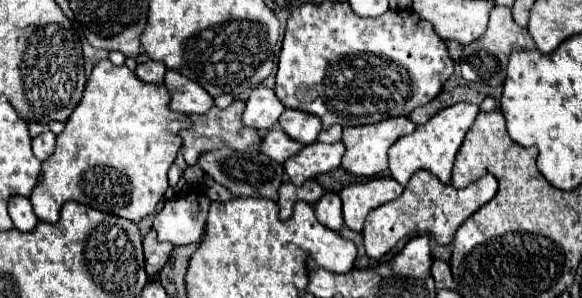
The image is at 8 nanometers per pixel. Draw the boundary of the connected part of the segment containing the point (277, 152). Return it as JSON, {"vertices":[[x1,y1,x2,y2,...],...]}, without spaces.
{"vertices":[[273,128,263,138,263,144,261,144,261,152,267,154,267,156,271,156,275,162,281,162,281,164,287,158,295,156,301,148,303,148,303,144,299,144,295,140,289,140,289,136,281,128]]}

